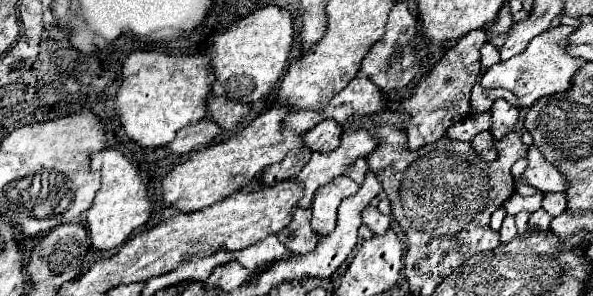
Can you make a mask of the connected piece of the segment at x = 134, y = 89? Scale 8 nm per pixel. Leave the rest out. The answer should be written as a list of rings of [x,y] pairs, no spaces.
[[[133,51],[131,55],[127,55],[127,59],[123,61],[123,69],[121,69],[121,85],[119,85],[119,89],[117,89],[117,95],[115,95],[115,113],[119,115],[119,123],[121,123],[121,129],[123,129],[123,133],[133,141],[133,143],[137,143],[137,145],[141,145],[141,147],[161,147],[161,145],[167,145],[167,143],[171,143],[173,139],[175,139],[175,133],[179,131],[179,129],[183,129],[183,127],[187,127],[187,125],[191,125],[191,123],[197,123],[197,121],[201,121],[203,117],[205,117],[205,103],[207,103],[207,97],[209,97],[209,93],[211,93],[211,83],[215,81],[215,75],[213,75],[213,71],[211,71],[211,67],[209,67],[209,57],[205,57],[205,55],[165,55],[165,53],[155,53],[155,51]]]

